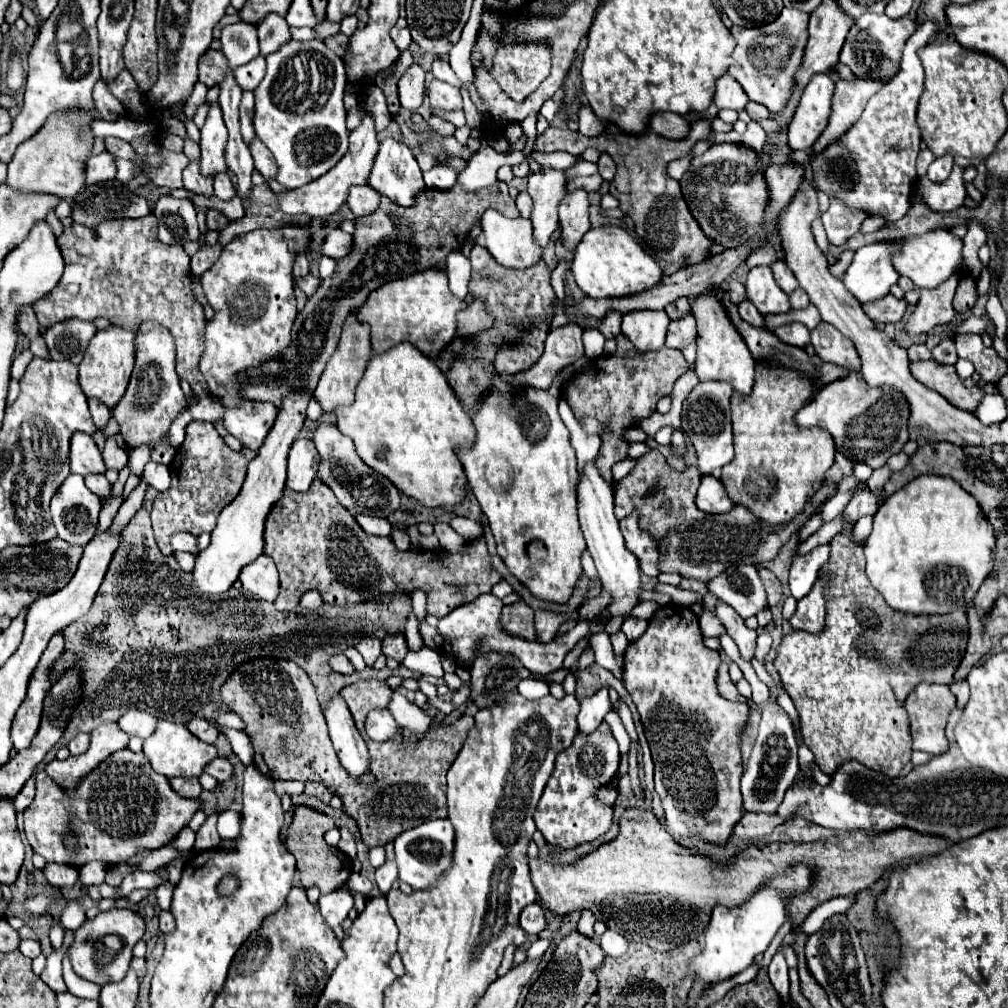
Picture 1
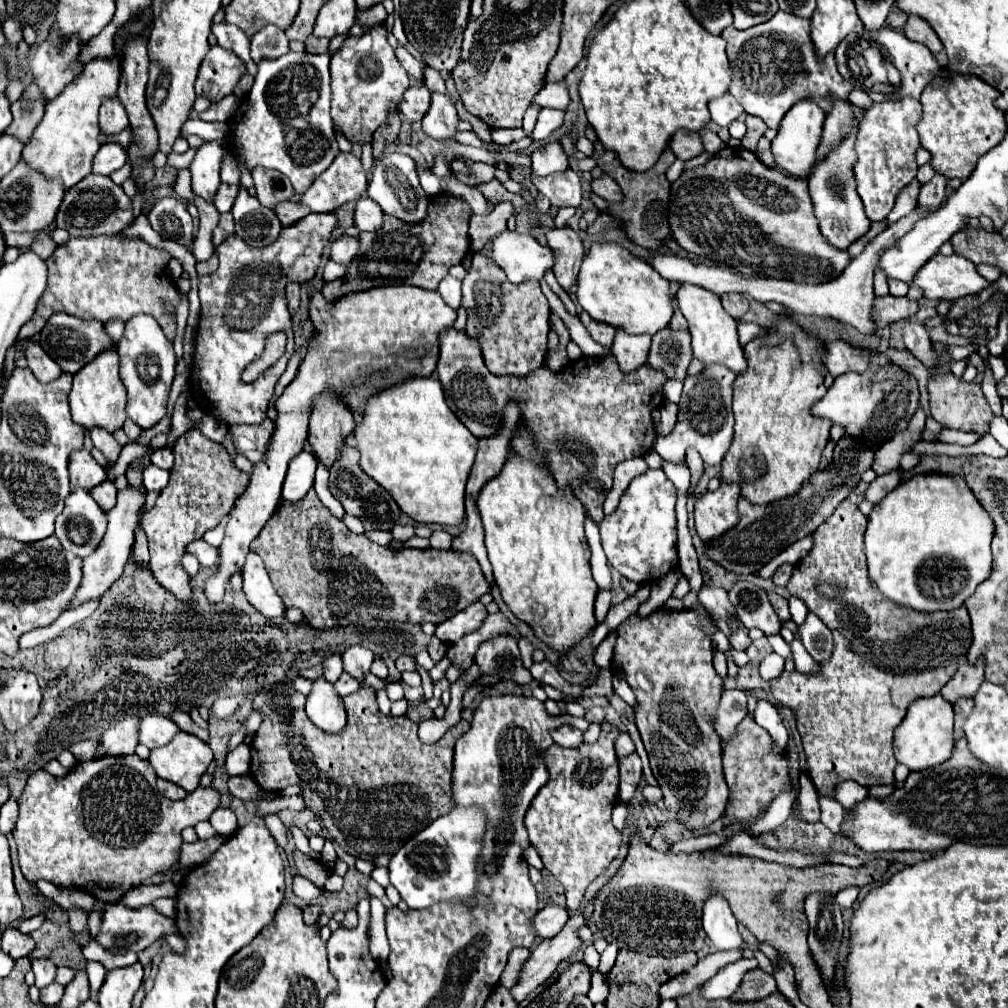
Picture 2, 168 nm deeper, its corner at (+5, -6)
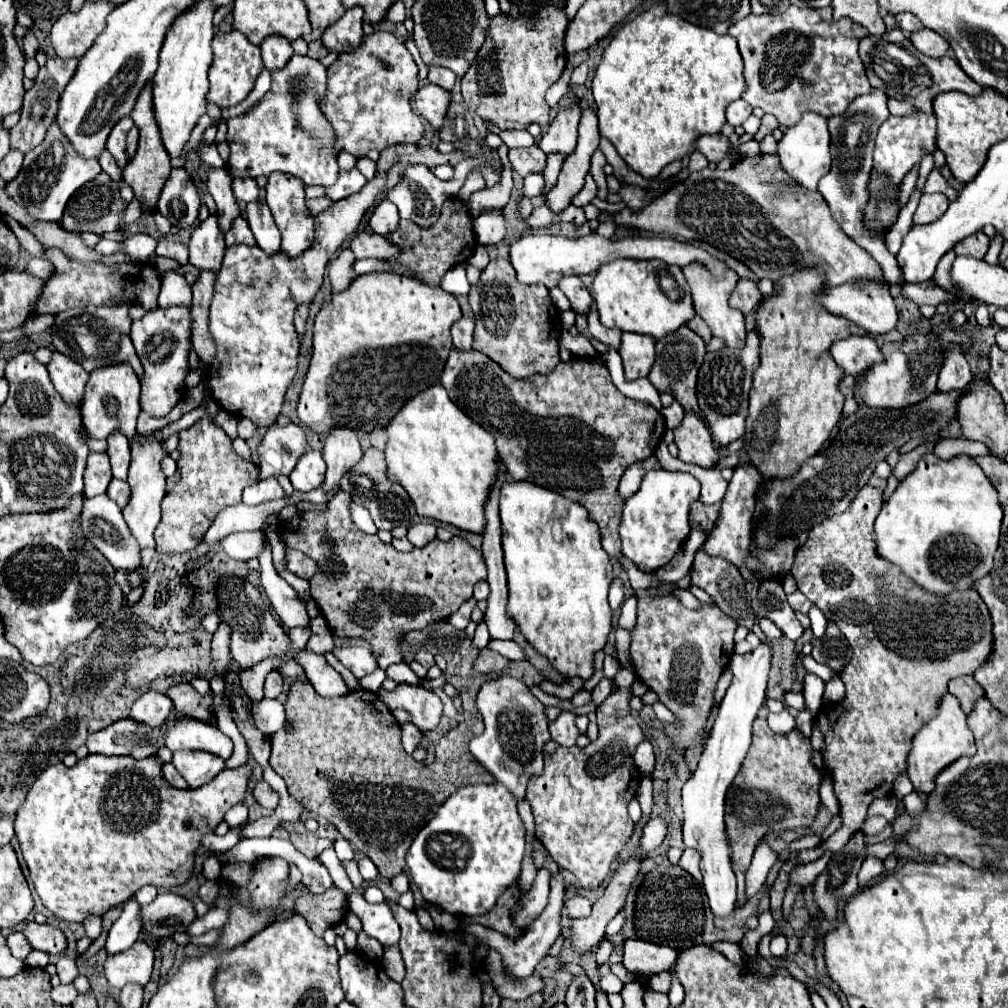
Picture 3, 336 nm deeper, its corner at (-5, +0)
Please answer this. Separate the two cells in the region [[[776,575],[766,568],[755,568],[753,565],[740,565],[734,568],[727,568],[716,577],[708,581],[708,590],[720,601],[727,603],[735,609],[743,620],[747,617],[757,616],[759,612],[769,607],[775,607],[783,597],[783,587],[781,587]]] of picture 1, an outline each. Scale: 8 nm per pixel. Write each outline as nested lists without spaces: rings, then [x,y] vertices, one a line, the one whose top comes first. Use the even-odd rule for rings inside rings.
[[[753,565],[727,568],[708,581],[708,588],[717,599],[733,607],[743,620],[770,607],[758,569]]]
[[[759,568],[758,574],[761,578],[761,582],[763,582],[768,604],[770,607],[775,607],[778,605],[779,601],[781,601],[781,597],[783,597],[783,587],[781,587],[782,583],[780,583],[776,575],[774,575],[772,571],[769,571],[769,569]]]

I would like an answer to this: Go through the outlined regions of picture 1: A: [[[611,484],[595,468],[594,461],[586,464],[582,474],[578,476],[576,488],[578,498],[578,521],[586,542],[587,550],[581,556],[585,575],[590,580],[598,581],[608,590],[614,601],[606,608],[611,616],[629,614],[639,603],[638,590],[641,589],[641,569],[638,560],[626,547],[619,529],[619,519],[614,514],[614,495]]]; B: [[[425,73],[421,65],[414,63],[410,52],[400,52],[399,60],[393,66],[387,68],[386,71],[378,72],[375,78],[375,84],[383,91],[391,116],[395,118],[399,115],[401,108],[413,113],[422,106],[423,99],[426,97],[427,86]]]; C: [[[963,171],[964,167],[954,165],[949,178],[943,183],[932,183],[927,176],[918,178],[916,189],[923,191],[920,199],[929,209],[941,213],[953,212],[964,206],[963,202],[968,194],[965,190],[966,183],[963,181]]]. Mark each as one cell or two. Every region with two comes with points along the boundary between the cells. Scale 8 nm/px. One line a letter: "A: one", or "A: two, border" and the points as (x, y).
A: two, border (587, 549), (594, 565), (600, 581)
B: two, border (413, 62), (400, 76), (397, 83), (397, 96), (402, 107)
C: one

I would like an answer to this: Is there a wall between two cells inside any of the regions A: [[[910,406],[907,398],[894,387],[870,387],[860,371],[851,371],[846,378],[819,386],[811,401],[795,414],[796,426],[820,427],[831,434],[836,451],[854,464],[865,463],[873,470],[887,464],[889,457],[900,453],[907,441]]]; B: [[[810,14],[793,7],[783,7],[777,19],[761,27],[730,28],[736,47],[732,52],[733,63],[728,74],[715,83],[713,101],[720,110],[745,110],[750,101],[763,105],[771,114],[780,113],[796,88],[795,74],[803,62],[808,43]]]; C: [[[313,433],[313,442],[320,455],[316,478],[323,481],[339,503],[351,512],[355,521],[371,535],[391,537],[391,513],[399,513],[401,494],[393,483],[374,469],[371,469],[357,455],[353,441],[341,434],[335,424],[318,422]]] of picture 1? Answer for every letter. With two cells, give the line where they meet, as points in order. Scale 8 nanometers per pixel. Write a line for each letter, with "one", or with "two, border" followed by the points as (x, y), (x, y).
A: one
B: two, border (728, 74), (734, 78), (750, 100)
C: two, border (354, 516), (361, 513), (390, 519)

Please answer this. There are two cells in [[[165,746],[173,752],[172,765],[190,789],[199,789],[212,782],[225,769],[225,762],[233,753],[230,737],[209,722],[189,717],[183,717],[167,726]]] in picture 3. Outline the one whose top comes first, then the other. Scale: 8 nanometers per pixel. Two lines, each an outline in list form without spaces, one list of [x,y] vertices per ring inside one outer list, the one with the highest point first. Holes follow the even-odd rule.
[[[183,717],[167,726],[165,746],[172,752],[206,751],[222,758],[224,762],[233,753],[230,737],[209,722],[189,717]]]
[[[182,750],[173,752],[172,765],[190,789],[199,789],[212,782],[225,769],[225,762],[206,751]]]

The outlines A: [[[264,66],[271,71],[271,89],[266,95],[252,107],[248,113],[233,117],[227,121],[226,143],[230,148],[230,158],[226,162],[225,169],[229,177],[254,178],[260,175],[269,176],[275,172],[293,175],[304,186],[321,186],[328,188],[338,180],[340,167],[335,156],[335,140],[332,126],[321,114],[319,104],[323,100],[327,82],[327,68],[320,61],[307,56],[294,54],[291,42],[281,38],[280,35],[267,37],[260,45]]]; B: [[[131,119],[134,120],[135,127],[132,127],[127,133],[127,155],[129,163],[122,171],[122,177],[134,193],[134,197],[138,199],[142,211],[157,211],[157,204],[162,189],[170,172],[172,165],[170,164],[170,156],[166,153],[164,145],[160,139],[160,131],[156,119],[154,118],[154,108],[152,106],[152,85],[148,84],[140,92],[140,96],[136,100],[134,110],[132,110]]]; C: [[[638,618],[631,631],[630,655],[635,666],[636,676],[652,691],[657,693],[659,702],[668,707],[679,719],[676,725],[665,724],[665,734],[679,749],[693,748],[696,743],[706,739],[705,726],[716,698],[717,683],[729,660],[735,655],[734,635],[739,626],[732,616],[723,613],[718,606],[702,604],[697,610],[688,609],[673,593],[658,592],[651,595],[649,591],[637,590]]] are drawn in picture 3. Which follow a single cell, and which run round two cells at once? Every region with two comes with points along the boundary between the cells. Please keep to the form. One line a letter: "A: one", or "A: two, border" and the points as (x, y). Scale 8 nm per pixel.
A: two, border (294, 54), (282, 69), (271, 72)
B: two, border (135, 127), (138, 129), (137, 147), (129, 158)
C: one

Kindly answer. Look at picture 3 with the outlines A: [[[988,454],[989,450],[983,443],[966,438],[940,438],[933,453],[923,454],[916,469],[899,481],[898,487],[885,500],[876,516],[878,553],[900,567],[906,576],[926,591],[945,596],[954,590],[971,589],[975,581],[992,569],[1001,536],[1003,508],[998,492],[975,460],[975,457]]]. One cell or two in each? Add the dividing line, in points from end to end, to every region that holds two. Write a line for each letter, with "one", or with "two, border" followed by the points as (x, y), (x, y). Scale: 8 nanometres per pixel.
A: two, border (933, 451), (939, 458), (944, 459), (961, 453), (968, 454), (974, 458)

